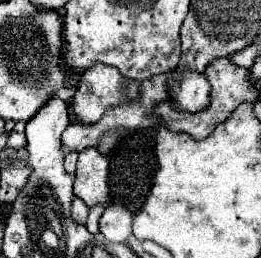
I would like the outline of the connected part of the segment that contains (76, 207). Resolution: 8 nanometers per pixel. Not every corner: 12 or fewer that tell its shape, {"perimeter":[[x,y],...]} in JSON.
{"perimeter":[[78,197],[72,201],[72,217],[86,223],[88,205]]}

